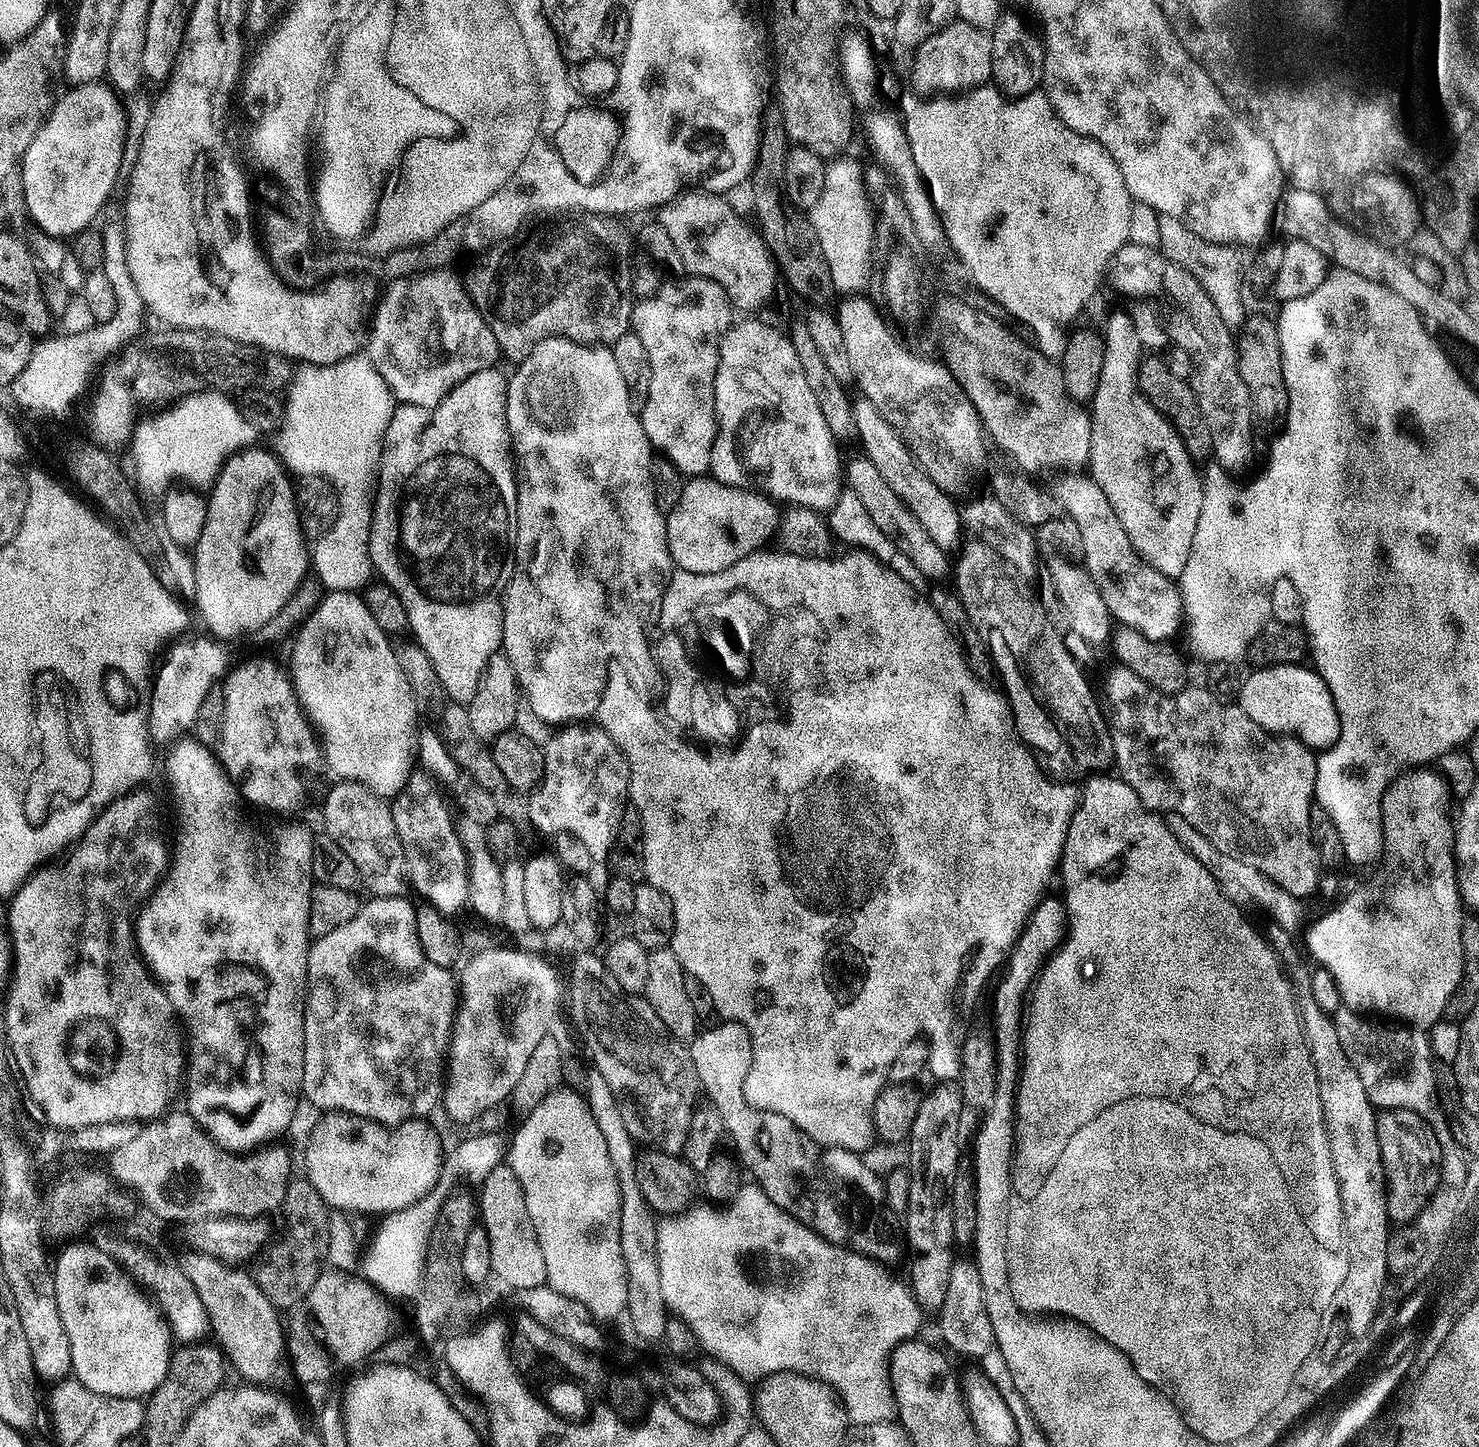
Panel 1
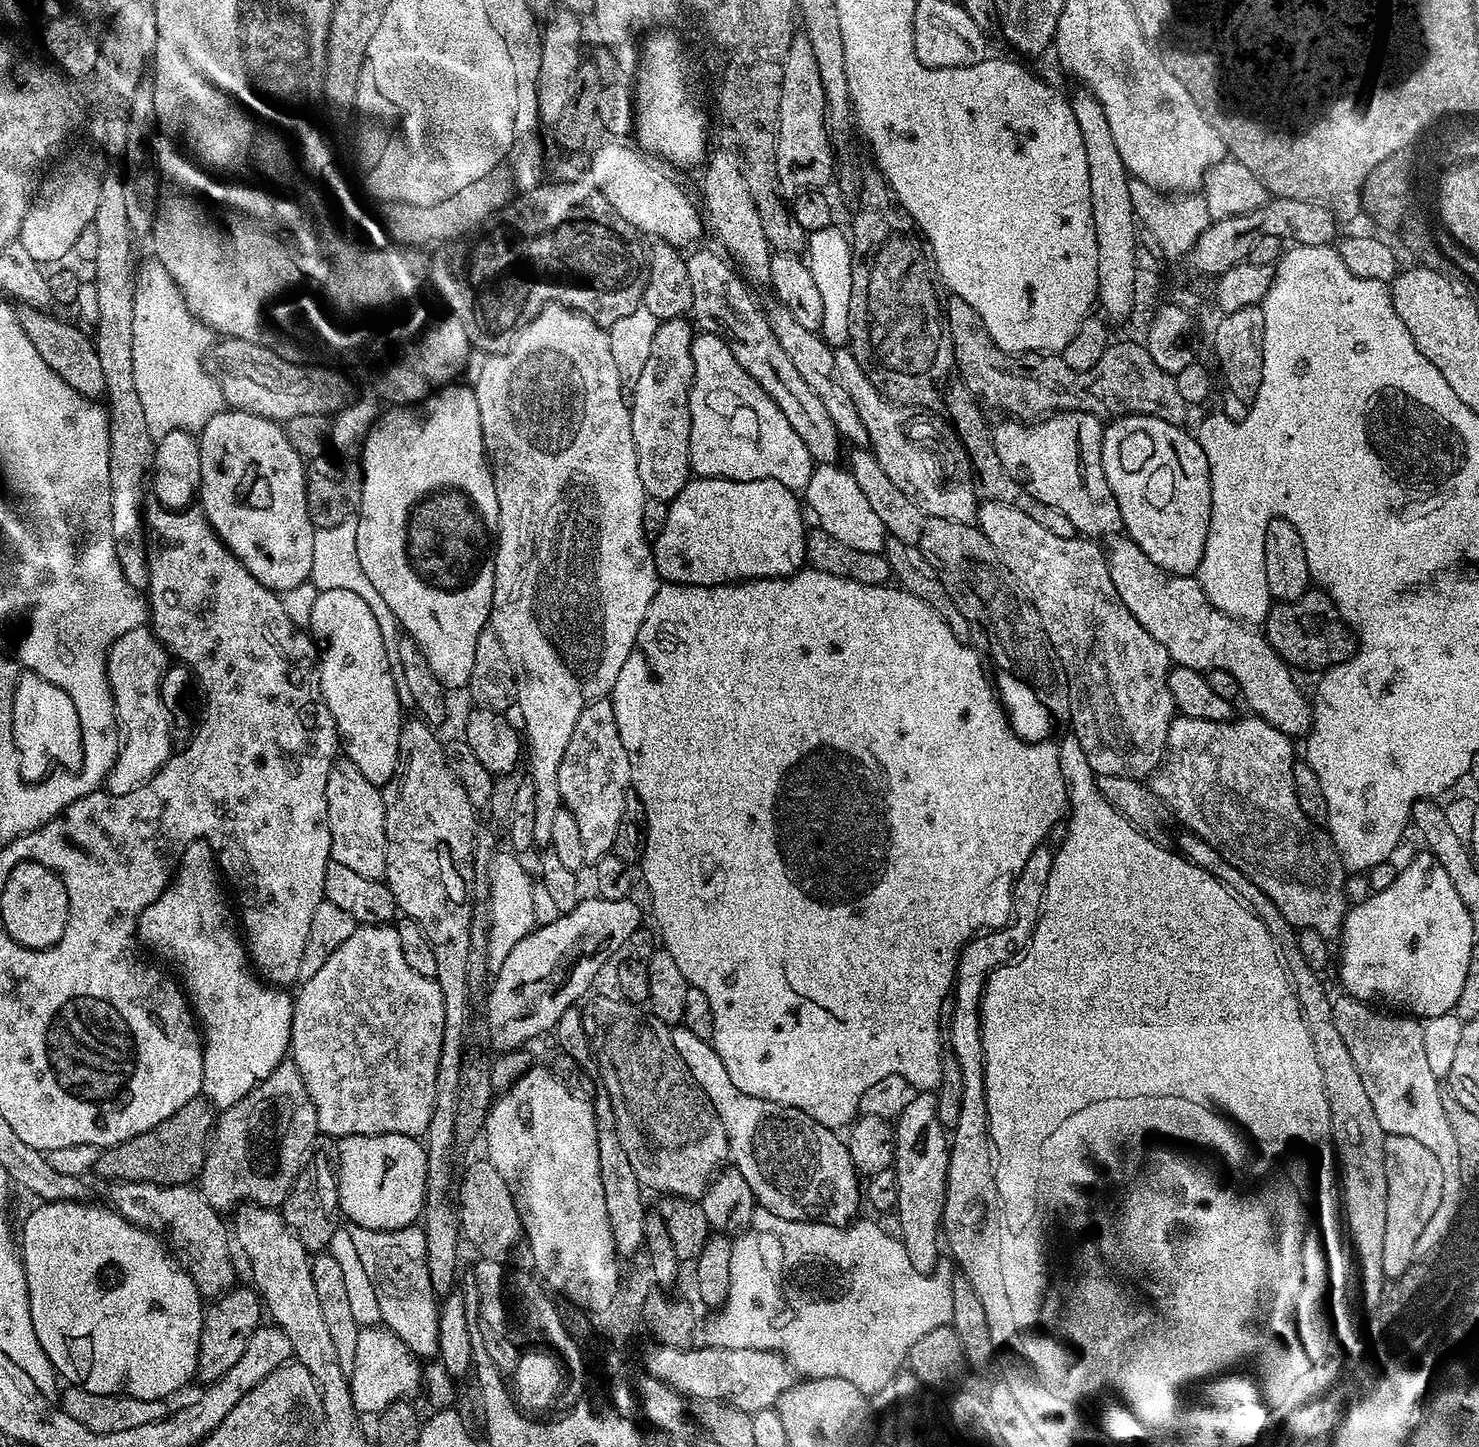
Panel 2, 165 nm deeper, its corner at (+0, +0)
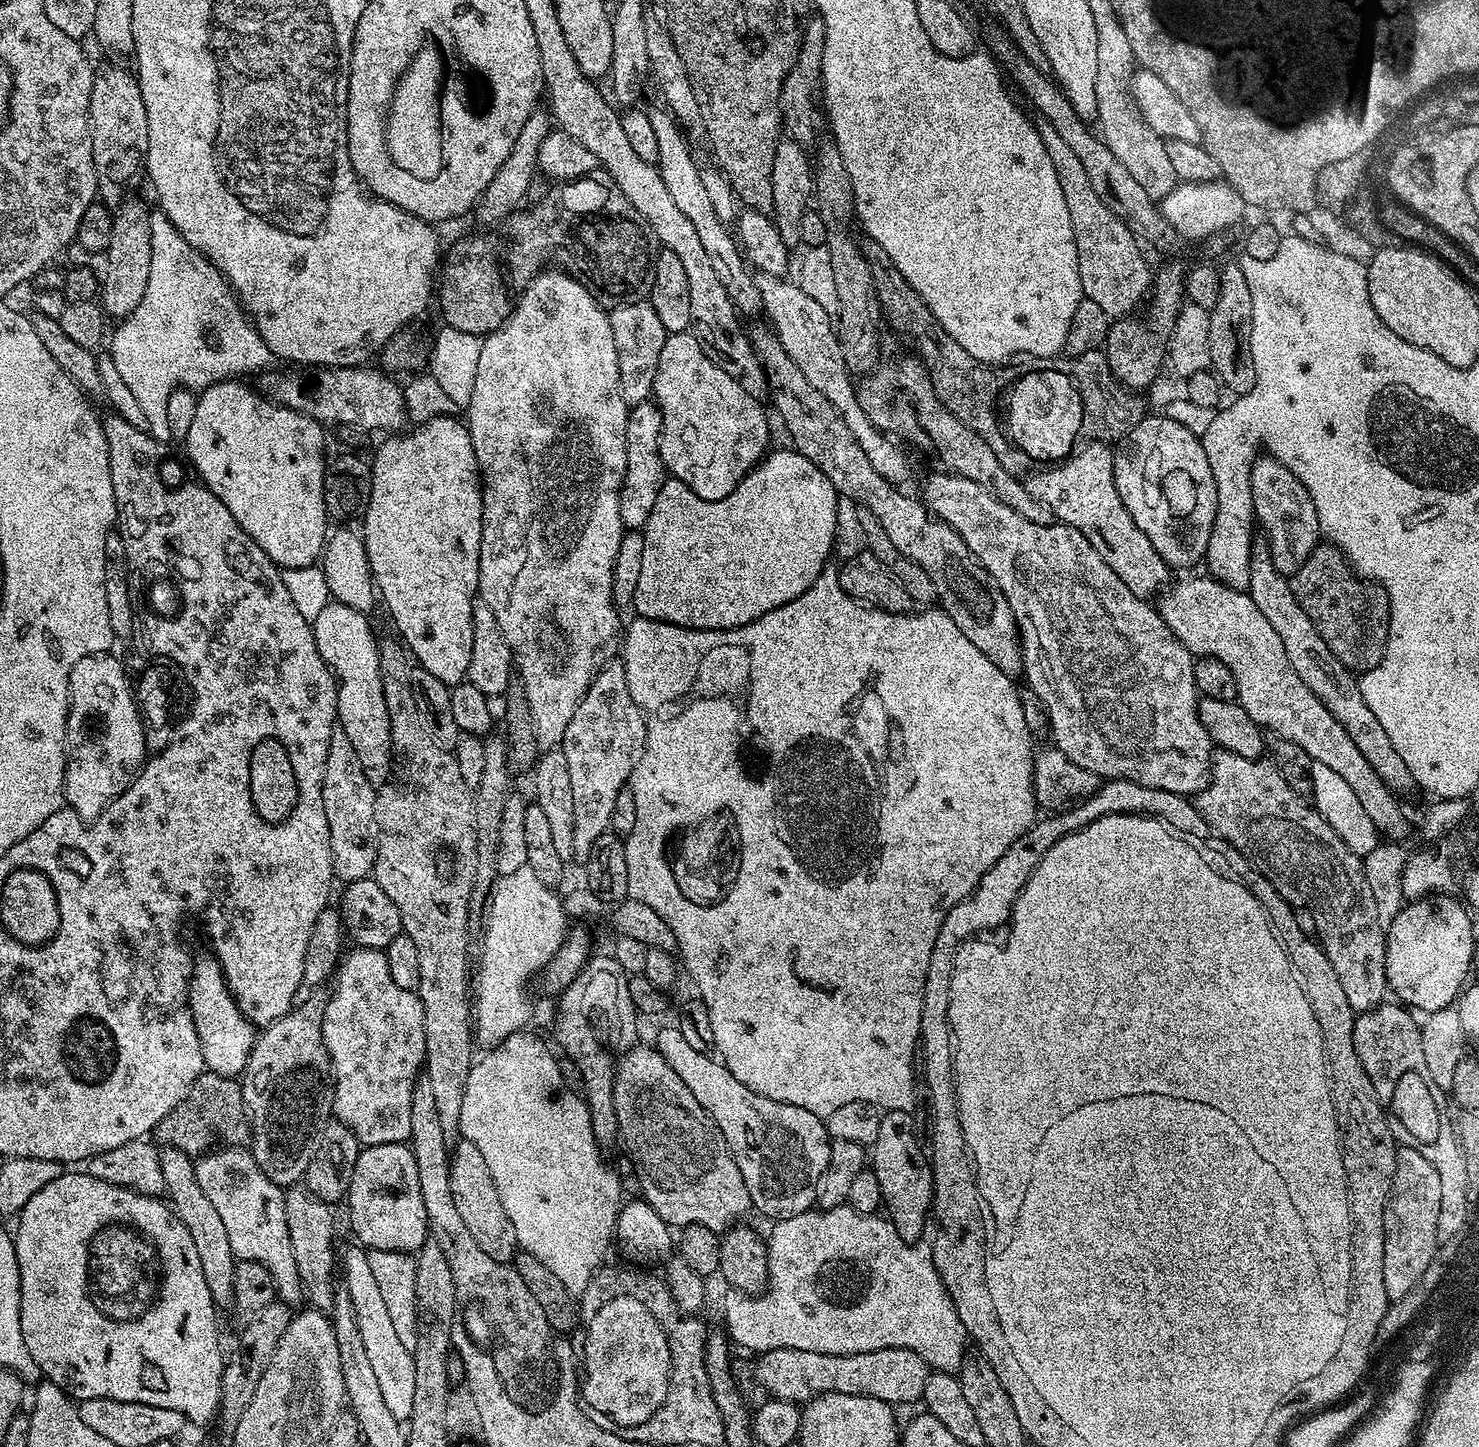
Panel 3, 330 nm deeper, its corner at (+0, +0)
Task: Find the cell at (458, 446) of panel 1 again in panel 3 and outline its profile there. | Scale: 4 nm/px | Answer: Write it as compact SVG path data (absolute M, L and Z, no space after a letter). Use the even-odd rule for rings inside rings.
M445 415L433 418L430 421L426 421L424 424L413 427L413 432L405 431L403 434L393 435L380 449L376 452L376 457L371 457L370 463L372 466L372 489L370 490L370 506L364 511L362 517L362 523L364 523L364 530L362 529L362 537L364 541L365 552L368 555L369 570L372 572L372 578L375 583L375 591L378 593L379 599L384 599L384 604L388 607L388 612L392 615L392 620L396 623L396 628L401 632L399 635L402 637L403 643L406 645L407 651L414 657L415 663L419 667L424 668L430 674L434 674L434 678L438 678L438 682L447 684L449 686L455 686L457 684L465 683L468 675L468 667L470 666L470 650L472 649L472 606L477 603L478 593L480 590L480 543L482 542L482 514L484 513L484 494L482 491L482 481L480 478L480 467L476 461L476 455L474 454L474 446L472 445L472 439L468 433L465 421L463 419L456 420L455 415Z

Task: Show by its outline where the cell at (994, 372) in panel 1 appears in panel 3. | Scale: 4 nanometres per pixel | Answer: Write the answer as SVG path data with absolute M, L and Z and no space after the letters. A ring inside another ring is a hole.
M1088 442L1083 446L1084 449L1073 451L1055 466L1045 467L1048 468L1045 472L1036 472L1030 478L1028 476L1028 492L1034 494L1038 502L1050 506L1053 517L1059 523L1078 529L1088 539L1090 546L1102 554L1106 566L1110 566L1110 570L1126 582L1130 594L1155 597L1169 583L1168 563L1160 557L1158 550L1154 550L1154 546L1150 546L1150 538L1138 530L1134 518L1130 518L1130 510L1126 510L1118 494L1112 465L1113 449L1104 442Z

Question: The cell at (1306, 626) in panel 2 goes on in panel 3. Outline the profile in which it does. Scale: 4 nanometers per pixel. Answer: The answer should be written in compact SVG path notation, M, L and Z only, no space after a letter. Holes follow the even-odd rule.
M1321 542L1290 577L1294 598L1306 610L1310 622L1330 646L1330 654L1354 674L1374 670L1384 657L1390 630L1390 602L1386 590L1356 575L1343 552L1334 544Z

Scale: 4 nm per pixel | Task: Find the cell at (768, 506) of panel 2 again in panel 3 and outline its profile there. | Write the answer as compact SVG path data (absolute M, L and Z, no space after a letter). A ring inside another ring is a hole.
M795 450L788 452L769 451L763 461L756 465L753 471L741 478L738 482L738 490L730 499L724 500L720 504L704 504L698 494L688 492L686 485L675 478L665 479L662 490L658 490L658 498L654 502L654 510L650 510L650 518L642 529L644 533L644 549L642 550L642 570L638 573L638 590L634 590L634 598L631 607L636 608L635 615L646 620L665 620L667 624L677 624L683 628L701 628L702 630L726 630L727 628L741 628L798 598L807 590L820 573L825 571L826 564L822 561L832 552L832 539L836 536L836 500L838 493L836 487L822 474L810 458L806 458L802 453Z

